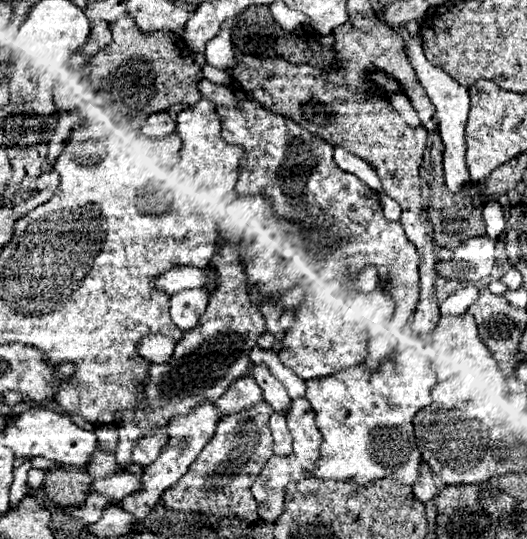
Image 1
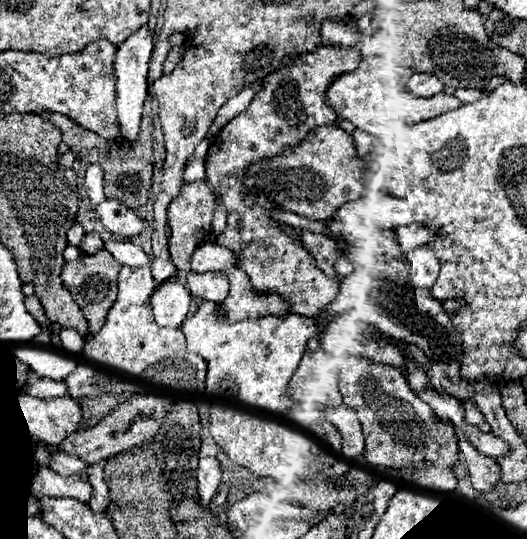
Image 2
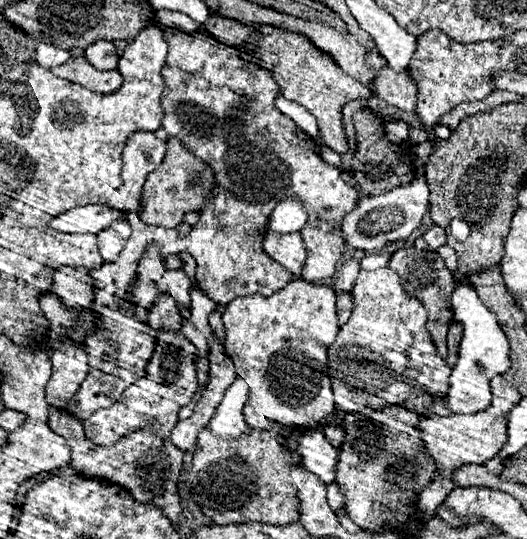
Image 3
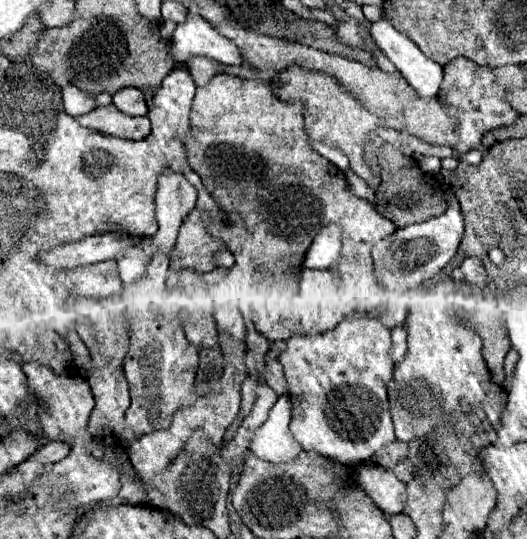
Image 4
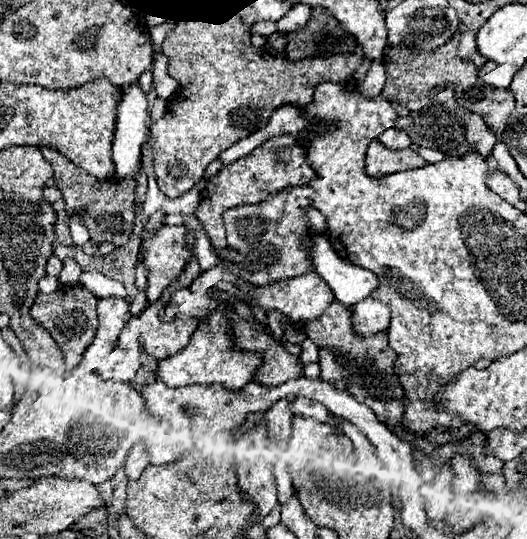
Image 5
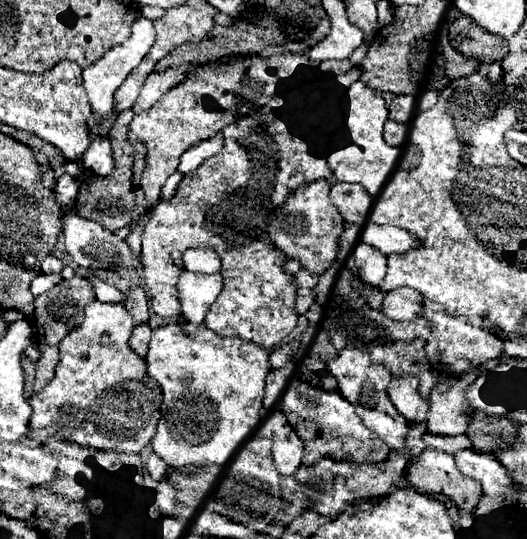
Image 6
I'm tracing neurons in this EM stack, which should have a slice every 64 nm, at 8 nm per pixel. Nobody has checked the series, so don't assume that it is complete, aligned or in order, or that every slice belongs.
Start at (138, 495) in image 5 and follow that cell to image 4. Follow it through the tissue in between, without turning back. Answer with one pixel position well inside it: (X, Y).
(278, 502)

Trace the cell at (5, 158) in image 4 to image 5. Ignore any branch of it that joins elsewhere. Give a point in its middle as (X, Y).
(462, 270)

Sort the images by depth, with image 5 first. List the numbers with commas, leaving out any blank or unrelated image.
5, 2, 1, 6, 3, 4

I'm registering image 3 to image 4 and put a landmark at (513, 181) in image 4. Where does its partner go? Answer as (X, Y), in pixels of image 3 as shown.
(480, 156)

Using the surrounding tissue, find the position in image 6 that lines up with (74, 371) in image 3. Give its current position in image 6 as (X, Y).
(401, 391)

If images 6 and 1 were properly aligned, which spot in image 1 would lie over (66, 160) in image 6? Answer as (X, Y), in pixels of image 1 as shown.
(489, 179)

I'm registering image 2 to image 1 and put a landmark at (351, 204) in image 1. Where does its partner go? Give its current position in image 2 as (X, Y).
(236, 153)

